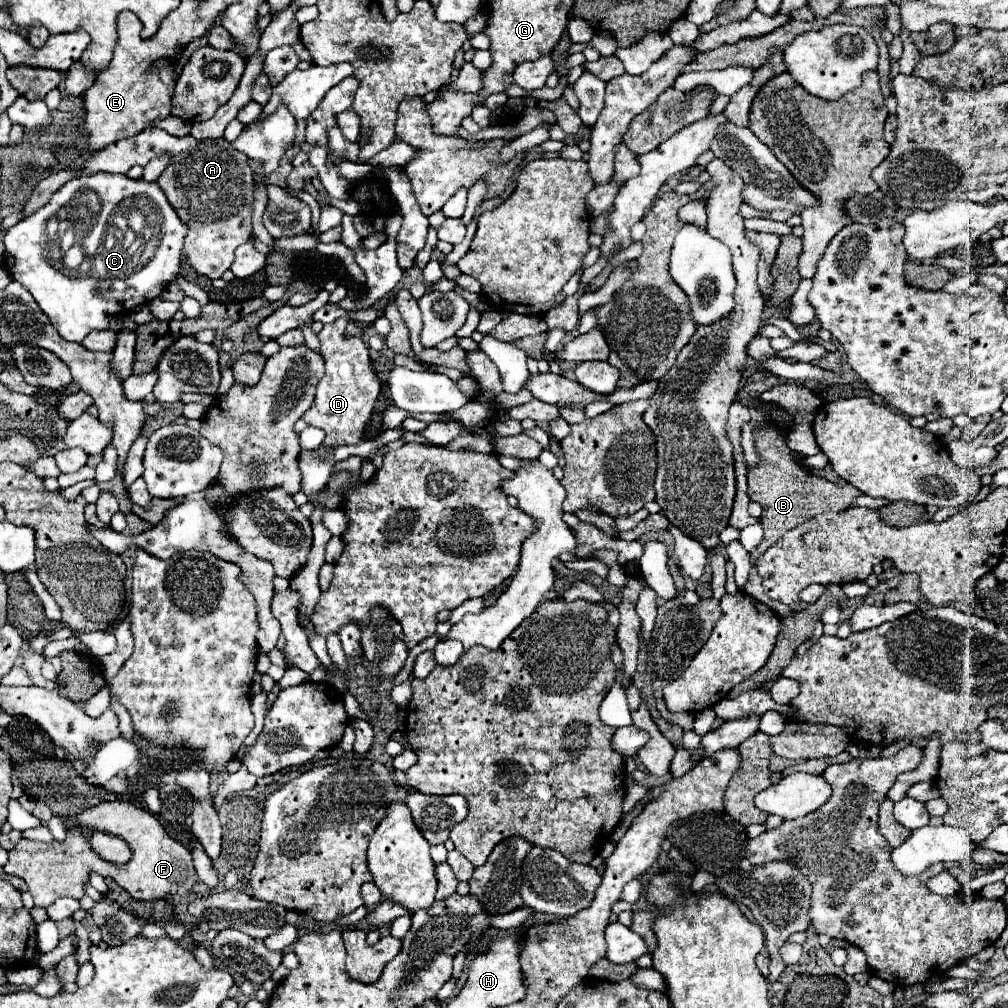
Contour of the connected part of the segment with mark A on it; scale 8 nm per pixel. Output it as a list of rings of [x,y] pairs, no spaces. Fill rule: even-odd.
[[[146,127],[134,137],[126,137],[110,143],[88,157],[86,165],[72,171],[62,169],[42,179],[32,191],[28,203],[22,207],[22,215],[32,215],[50,201],[50,197],[74,177],[89,176],[98,171],[126,173],[128,163],[146,165],[152,157],[168,153],[168,167],[162,171],[158,185],[166,193],[170,205],[178,213],[180,221],[188,225],[182,257],[200,275],[218,279],[232,265],[232,257],[238,245],[246,243],[252,235],[252,203],[254,203],[254,179],[248,167],[248,157],[232,147],[226,139],[196,139],[192,135],[174,137],[158,127]]]

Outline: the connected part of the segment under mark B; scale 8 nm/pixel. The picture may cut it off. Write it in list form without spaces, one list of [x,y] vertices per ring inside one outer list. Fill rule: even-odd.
[[[750,407],[752,425],[756,425],[756,447],[760,453],[760,465],[748,471],[748,497],[750,501],[758,501],[762,505],[760,523],[764,527],[762,543],[750,553],[750,557],[762,555],[772,543],[776,543],[784,531],[794,529],[796,525],[810,521],[814,515],[824,513],[826,509],[846,509],[860,495],[860,491],[852,485],[834,485],[822,477],[812,475],[806,467],[796,463],[792,451],[786,445],[786,435],[780,433],[772,421],[762,415],[758,409]]]

